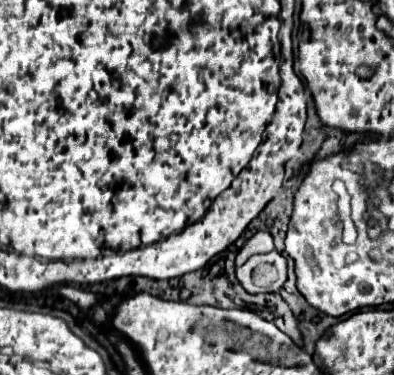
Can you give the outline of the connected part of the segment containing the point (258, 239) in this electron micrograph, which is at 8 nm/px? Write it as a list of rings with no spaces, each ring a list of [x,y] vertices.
[[[256,232],[250,240],[246,240],[246,244],[242,246],[242,250],[236,256],[236,266],[242,266],[252,254],[264,254],[274,250],[274,242],[272,242],[272,234],[270,232]]]

